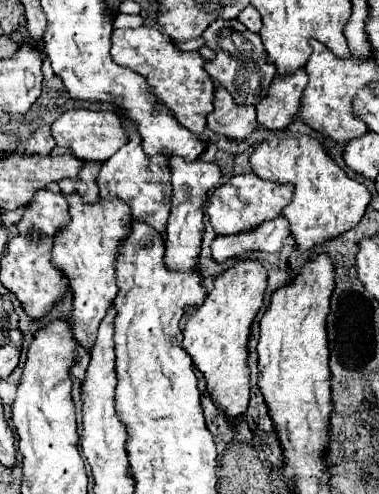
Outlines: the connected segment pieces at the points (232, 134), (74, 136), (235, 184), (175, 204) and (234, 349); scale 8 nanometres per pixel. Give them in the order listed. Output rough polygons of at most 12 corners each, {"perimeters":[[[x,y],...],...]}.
{"perimeters":[[[218,84],[208,126],[244,140],[258,126],[256,108],[236,104]],[[68,110],[56,146],[98,162],[126,142],[114,110]],[[252,172],[232,176],[208,200],[218,236],[278,216],[292,184]],[[170,158],[166,266],[192,270],[218,162]],[[238,258],[182,318],[182,346],[228,416],[248,406],[266,268]]]}

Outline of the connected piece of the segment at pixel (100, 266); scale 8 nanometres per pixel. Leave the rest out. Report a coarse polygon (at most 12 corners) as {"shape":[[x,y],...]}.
{"shape":[[64,194],[52,262],[74,290],[72,330],[90,350],[116,298],[120,198]]}

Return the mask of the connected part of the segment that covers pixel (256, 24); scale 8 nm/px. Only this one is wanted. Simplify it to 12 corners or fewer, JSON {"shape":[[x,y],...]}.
{"shape":[[248,4],[240,12],[240,22],[250,32],[260,32],[258,10]]}

